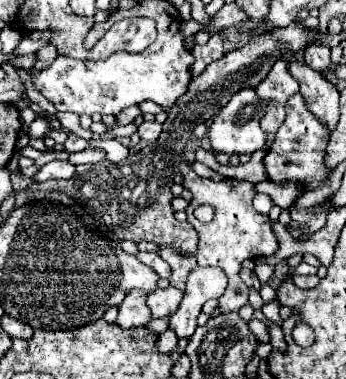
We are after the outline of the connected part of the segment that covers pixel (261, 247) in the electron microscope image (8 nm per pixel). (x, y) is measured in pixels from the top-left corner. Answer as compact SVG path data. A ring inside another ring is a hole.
M189 165L181 167L181 173L185 177L185 187L193 193L193 199L187 207L187 215L189 215L189 223L197 229L201 245L197 255L193 257L181 257L179 253L171 251L171 249L159 249L159 255L171 265L171 285L185 291L185 283L187 283L187 275L195 269L195 267L205 267L205 265L217 265L221 267L227 277L229 277L229 285L225 289L225 293L219 297L219 309L221 313L233 313L239 311L245 303L247 303L247 293L249 289L245 287L245 283L239 279L239 269L241 263L245 259L255 259L261 255L275 255L279 249L279 241L275 239L275 235L271 233L271 225L269 219L261 213L257 213L251 205L251 195L255 195L253 191L253 183L247 181L237 181L237 179L223 179L223 181L213 181L213 179L205 179L193 173L193 169ZM199 205L211 205L215 209L213 221L209 223L201 223L193 211Z

